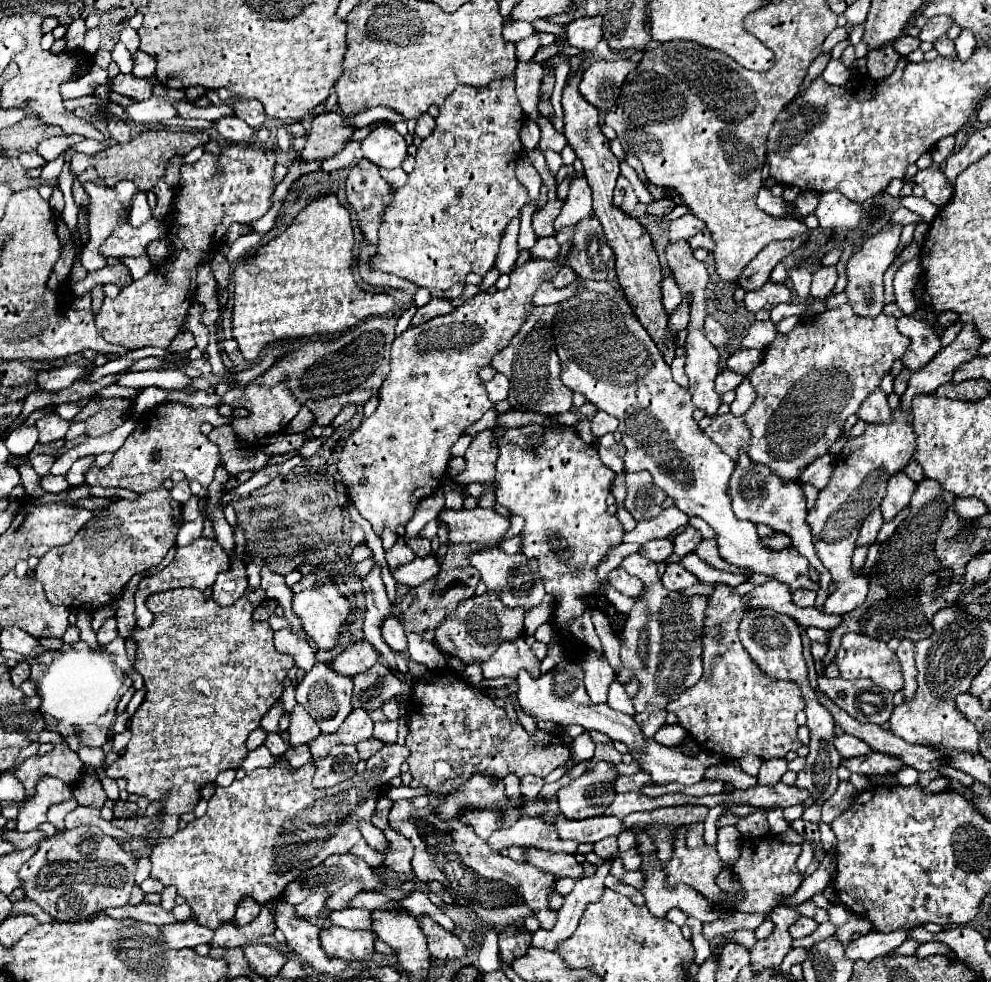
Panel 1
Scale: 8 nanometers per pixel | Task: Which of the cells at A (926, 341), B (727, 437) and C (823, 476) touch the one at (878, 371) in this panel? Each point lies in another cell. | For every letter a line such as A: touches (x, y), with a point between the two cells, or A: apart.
A: touches (904, 335)
B: touches (748, 431)
C: touches (810, 463)

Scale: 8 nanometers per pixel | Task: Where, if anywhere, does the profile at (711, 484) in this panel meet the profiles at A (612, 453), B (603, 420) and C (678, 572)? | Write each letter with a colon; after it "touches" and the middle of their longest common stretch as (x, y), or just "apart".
A: touches (624, 456)
B: touches (611, 415)
C: apart

